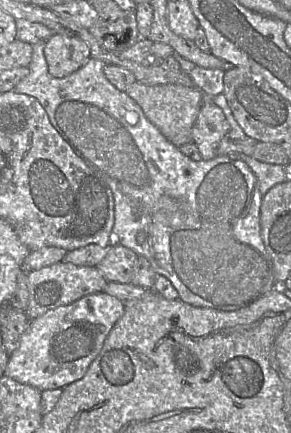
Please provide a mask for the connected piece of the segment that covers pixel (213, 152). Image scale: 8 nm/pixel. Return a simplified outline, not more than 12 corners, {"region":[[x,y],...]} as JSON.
{"region":[[214,102],[203,104],[192,130],[202,160],[219,156],[230,125]]}

